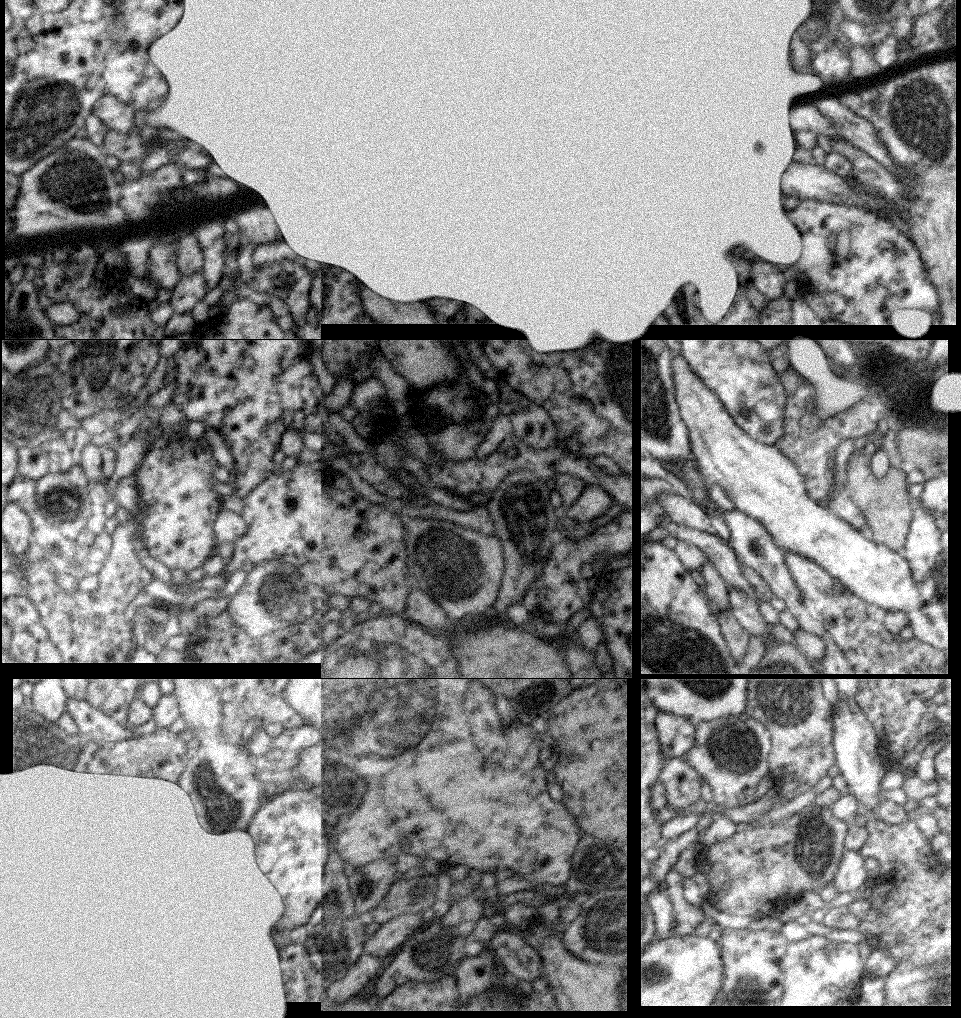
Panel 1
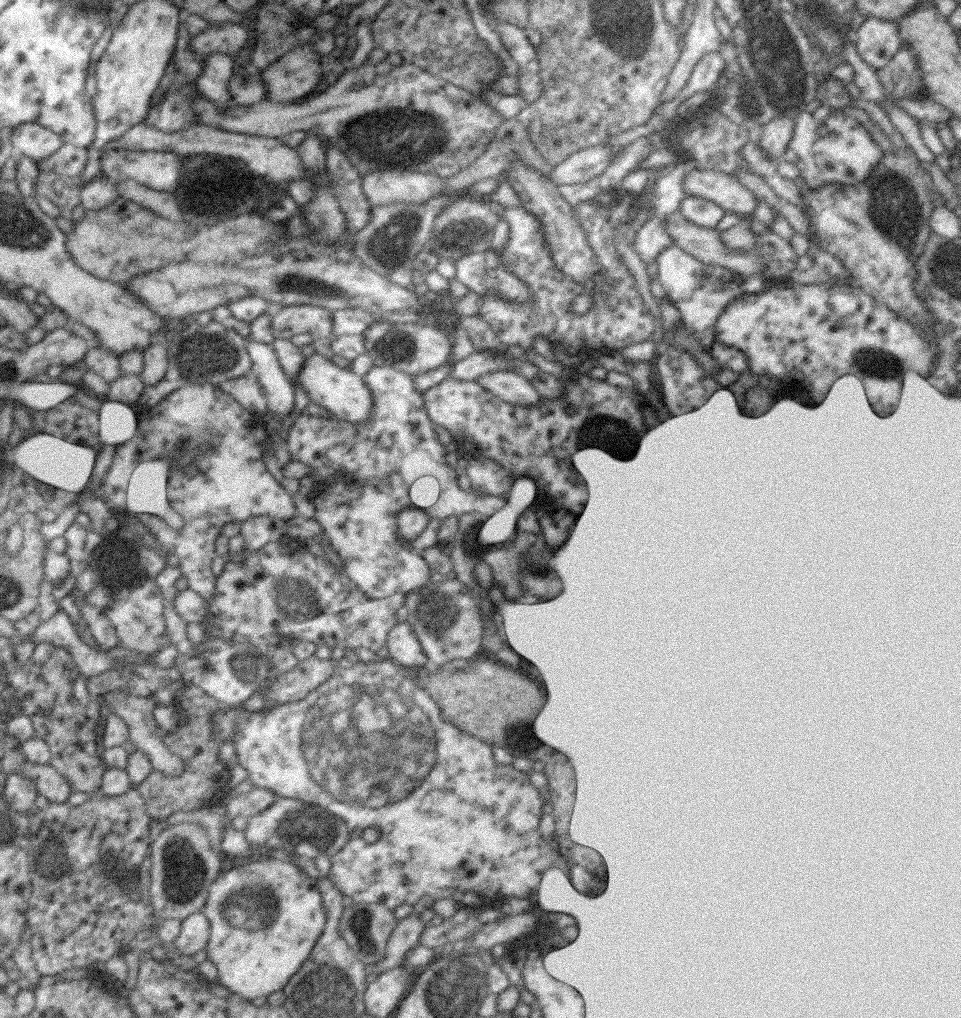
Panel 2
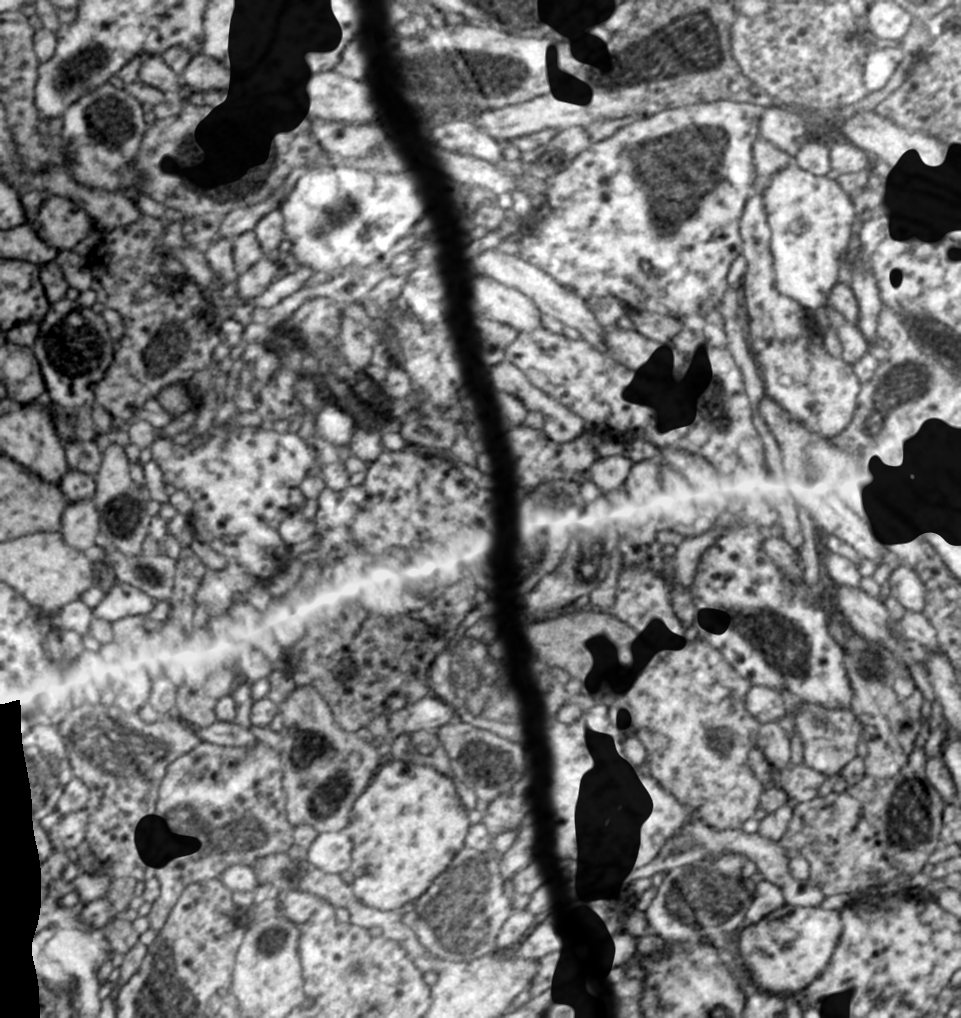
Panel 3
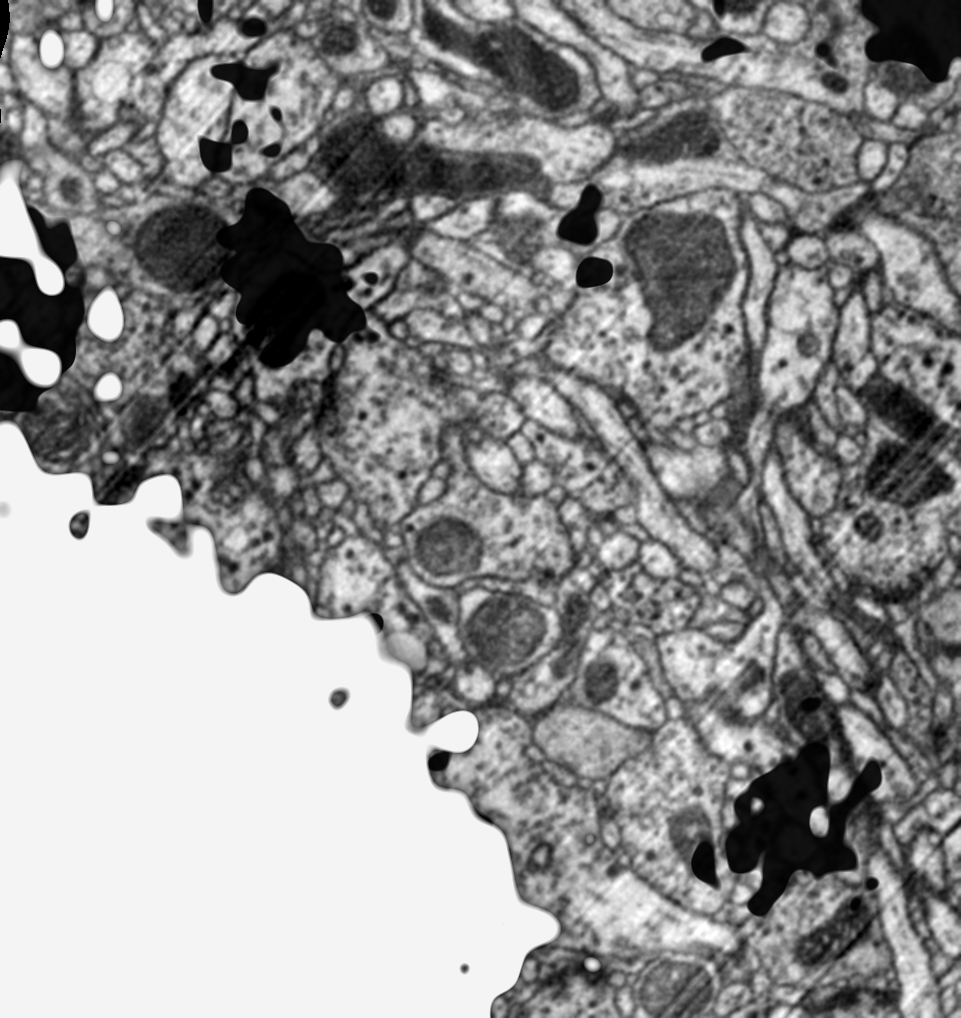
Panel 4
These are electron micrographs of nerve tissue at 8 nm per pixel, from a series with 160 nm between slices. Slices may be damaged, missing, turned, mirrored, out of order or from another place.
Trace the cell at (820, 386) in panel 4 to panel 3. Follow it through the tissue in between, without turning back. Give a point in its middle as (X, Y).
(854, 345)

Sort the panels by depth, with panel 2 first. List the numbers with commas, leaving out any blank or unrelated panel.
2, 1, 3, 4

